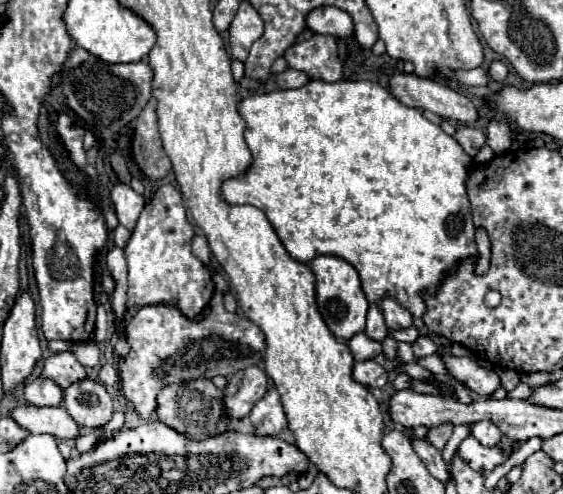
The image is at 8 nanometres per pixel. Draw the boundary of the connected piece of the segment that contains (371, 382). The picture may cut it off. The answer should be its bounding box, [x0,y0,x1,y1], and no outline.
[353,360,389,388]

